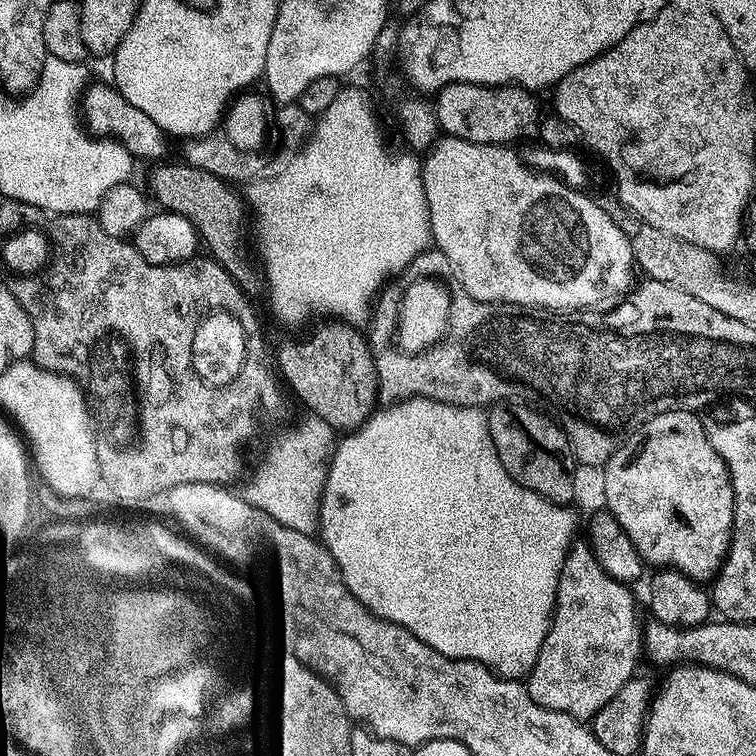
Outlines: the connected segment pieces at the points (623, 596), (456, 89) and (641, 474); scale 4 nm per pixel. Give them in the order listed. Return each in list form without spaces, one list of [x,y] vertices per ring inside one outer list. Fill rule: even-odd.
[[[573,543],[560,571],[556,610],[552,614],[548,633],[542,642],[542,650],[538,650],[532,671],[526,677],[528,692],[534,702],[588,722],[598,714],[598,710],[602,710],[602,706],[606,706],[606,702],[610,702],[610,698],[614,698],[614,694],[618,694],[618,690],[622,690],[622,686],[626,686],[628,680],[637,675],[636,659],[642,656],[642,632],[640,636],[636,600],[632,597],[632,591],[629,585],[610,578],[610,574],[602,570],[588,543]]]
[[[447,84],[434,96],[436,117],[441,133],[457,136],[475,144],[515,145],[515,140],[523,138],[527,132],[535,133],[542,119],[540,104],[529,89],[519,86],[493,86],[491,84]]]
[[[679,408],[678,410],[670,410],[669,412],[660,412],[657,416],[651,416],[643,425],[642,432],[648,437],[644,440],[644,445],[636,452],[633,460],[627,460],[625,453],[619,451],[609,458],[607,464],[603,465],[604,472],[604,500],[607,511],[614,514],[614,518],[618,518],[618,522],[622,526],[622,530],[626,530],[626,534],[630,538],[630,542],[634,542],[636,553],[640,555],[640,559],[645,565],[660,564],[664,568],[674,568],[676,571],[689,576],[691,580],[697,582],[711,581],[719,572],[720,567],[724,564],[724,558],[728,555],[728,548],[732,545],[732,519],[734,518],[734,490],[732,489],[732,479],[728,473],[728,468],[722,462],[722,458],[718,454],[718,450],[714,450],[714,446],[710,446],[710,442],[706,438],[706,430],[704,429],[704,420],[701,419],[695,411]]]

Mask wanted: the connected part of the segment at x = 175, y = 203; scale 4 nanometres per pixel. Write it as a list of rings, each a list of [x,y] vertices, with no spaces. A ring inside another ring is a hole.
[[[183,162],[177,164],[155,165],[152,176],[152,192],[161,209],[184,216],[196,227],[197,237],[209,248],[207,250],[213,260],[235,278],[240,278],[244,272],[244,260],[240,257],[240,226],[244,220],[245,207],[231,192],[229,185],[219,180],[214,174],[206,170],[198,170],[194,166]]]

